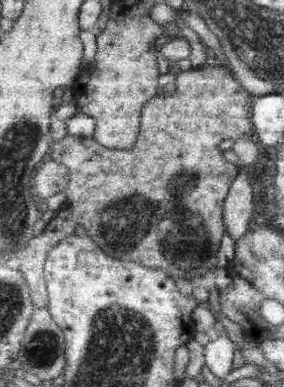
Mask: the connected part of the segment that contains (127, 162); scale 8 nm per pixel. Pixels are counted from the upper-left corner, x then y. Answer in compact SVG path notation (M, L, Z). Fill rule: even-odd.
M205 64L200 67L192 66L189 70L181 70L176 74L175 83L175 94L165 96L163 92L159 90L156 96L151 98L151 100L143 106L140 118L140 131L137 135L136 143L133 145L131 150L105 148L105 146L101 146L101 144L95 142L95 139L92 137L77 140L75 136L69 135L59 141L52 142L50 145L48 158L65 165L70 174L69 184L64 190L66 201L56 212L55 218L51 218L51 220L46 223L42 234L38 237L35 236L31 238L31 240L27 241L27 246L16 252L16 256L21 262L19 272L23 274L25 282L29 284L29 290L31 290L31 300L33 300L33 304L35 304L36 308L46 307L47 303L49 303L49 296L44 277L44 264L47 260L48 252L60 240L63 240L64 238L67 238L67 236L75 233L77 224L84 226L86 230L85 234L93 238L95 243L97 243L97 246L99 246L105 254L111 255L111 257L117 259L123 258L125 261L135 261L137 263L141 263L141 265L153 267L153 269L161 269L165 271L167 275L171 275L174 280L184 278L195 283L206 273L215 270L217 267L217 252L220 247L221 238L223 234L227 233L223 220L223 205L225 199L227 198L230 186L239 171L237 166L234 164L233 159L230 156L221 153L219 143L224 140L229 140L229 142L232 143L234 141L238 141L239 138L256 139L255 135L251 133L253 132L253 126L251 125L251 121L249 121L251 106L254 102L253 95L249 94L247 90L245 90L245 87L237 81L236 78L233 78L233 74L231 74L227 66L222 66L220 64L216 66Z

